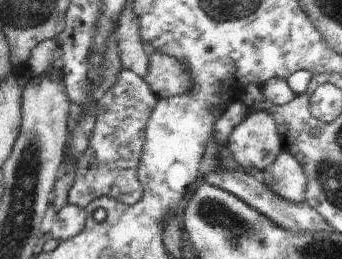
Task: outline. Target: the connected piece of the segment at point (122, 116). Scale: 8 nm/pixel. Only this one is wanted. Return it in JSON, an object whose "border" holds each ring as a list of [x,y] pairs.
{"border":[[[121,69],[115,83],[96,100],[96,122],[88,148],[76,162],[73,185],[67,202],[86,208],[98,197],[110,197],[133,205],[143,197],[140,157],[145,143],[145,128],[159,99],[146,81],[130,69]]]}

